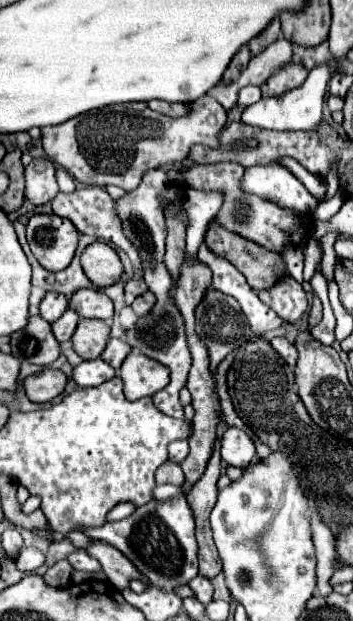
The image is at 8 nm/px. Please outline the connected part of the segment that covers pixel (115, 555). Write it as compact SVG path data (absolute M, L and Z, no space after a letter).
M94 539L94 541L86 547L86 553L88 553L90 557L94 557L94 559L100 561L106 579L108 579L114 587L118 587L120 591L128 587L128 581L130 581L132 577L144 581L144 577L138 573L138 569L136 569L130 561L126 561L126 557L124 557L122 553L118 553L118 549L110 547L106 541L96 541L96 539Z

